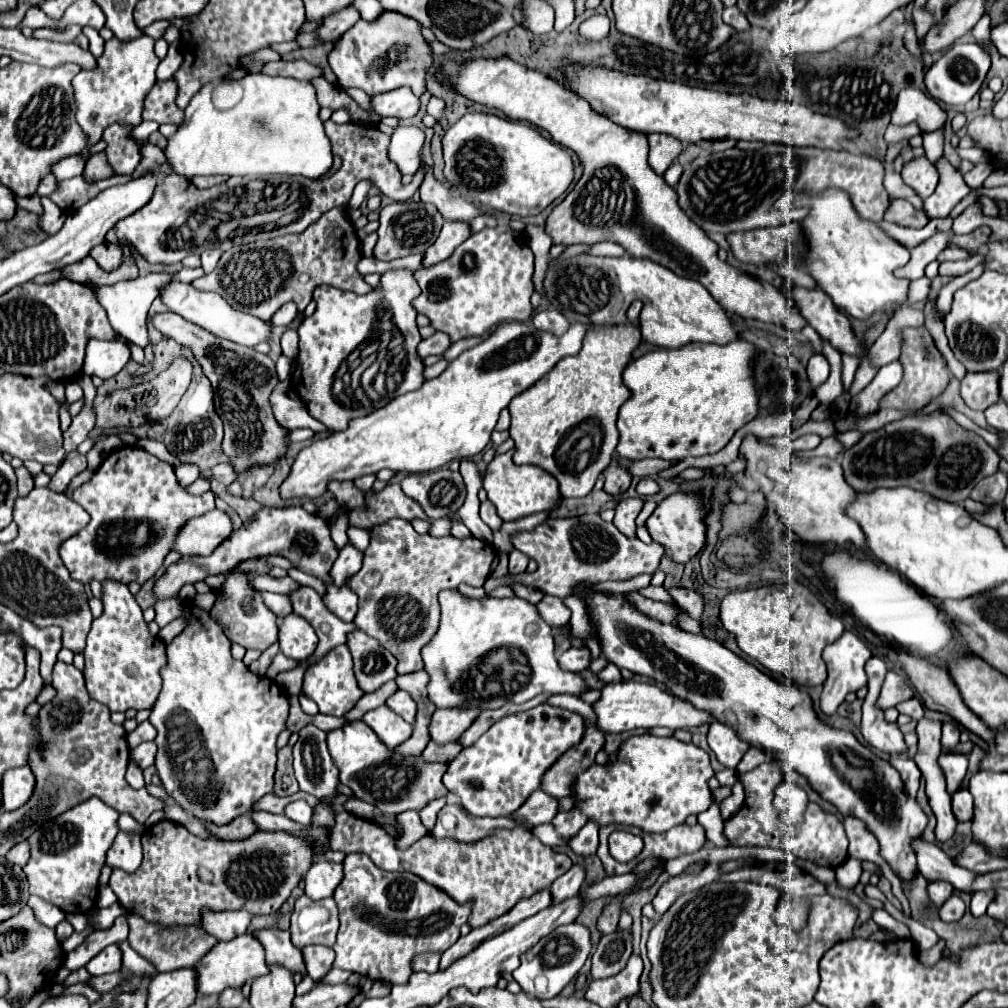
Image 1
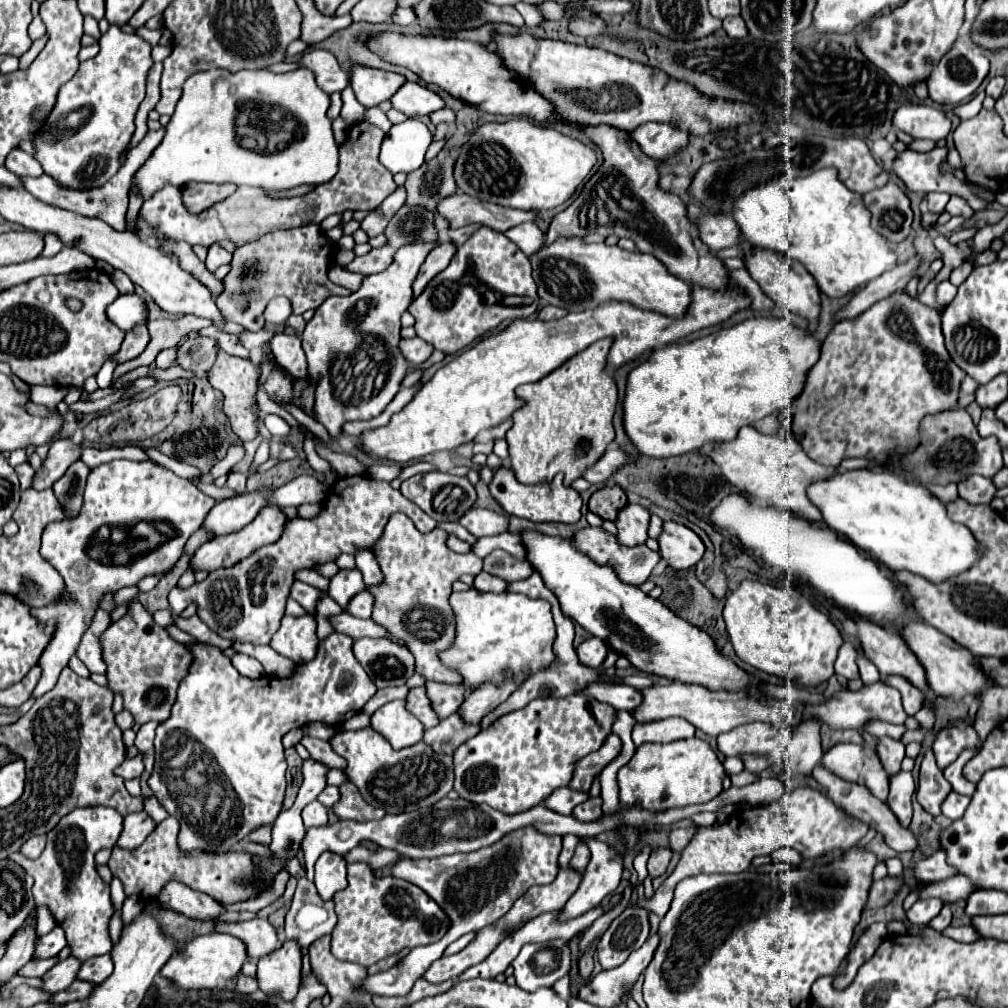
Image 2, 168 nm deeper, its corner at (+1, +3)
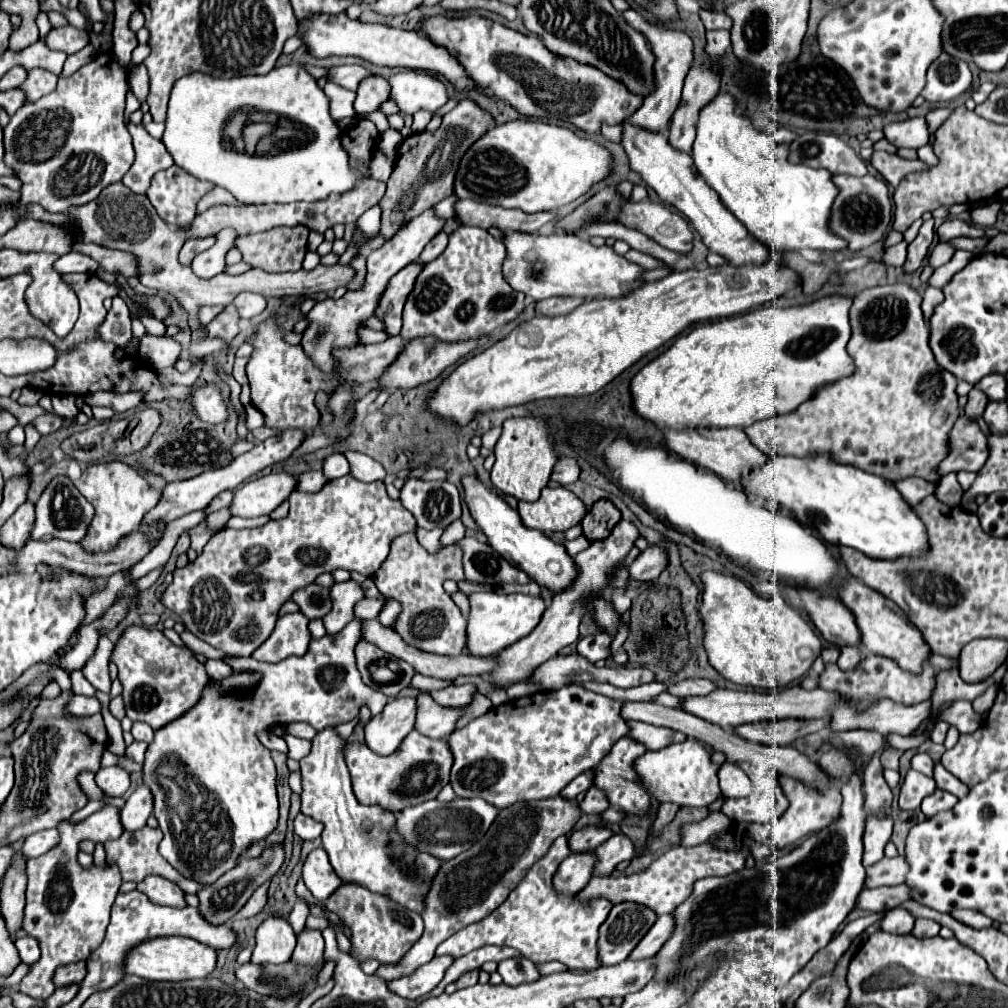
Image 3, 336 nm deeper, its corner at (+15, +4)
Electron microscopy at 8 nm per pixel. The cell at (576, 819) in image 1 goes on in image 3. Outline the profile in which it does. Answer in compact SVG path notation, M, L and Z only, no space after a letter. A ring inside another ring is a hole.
M589 789L583 797L583 801L579 803L581 813L589 813L589 815L597 815L601 813L605 807L609 807L609 803L605 801L605 795L599 789Z

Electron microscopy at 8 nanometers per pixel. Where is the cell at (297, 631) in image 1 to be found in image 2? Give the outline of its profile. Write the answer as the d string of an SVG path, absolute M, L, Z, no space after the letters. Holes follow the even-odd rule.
M305 614L299 618L285 616L281 620L281 628L275 632L271 640L271 648L277 650L277 654L291 658L295 664L309 662L317 654L317 622L315 616Z

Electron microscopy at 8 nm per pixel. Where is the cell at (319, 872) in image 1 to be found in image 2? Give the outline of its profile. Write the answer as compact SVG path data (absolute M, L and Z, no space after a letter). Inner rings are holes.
M323 852L315 864L315 886L323 900L347 886L347 862L335 852Z

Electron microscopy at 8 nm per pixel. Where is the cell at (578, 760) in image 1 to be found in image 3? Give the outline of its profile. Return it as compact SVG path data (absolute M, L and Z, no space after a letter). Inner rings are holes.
M621 737L611 751L599 761L597 767L593 767L593 787L601 789L607 795L607 801L611 803L611 807L615 809L625 809L629 813L645 813L645 809L649 809L651 803L655 803L649 793L645 793L645 787L639 785L637 775L633 773L633 759L637 759L637 755L645 753L647 749L643 745L633 743L633 739L629 737Z

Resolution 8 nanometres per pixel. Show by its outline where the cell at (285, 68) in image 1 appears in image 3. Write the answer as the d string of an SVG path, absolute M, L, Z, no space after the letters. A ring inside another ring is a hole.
M361 65L329 67L329 69L327 69L327 81L337 83L337 85L341 85L341 87L345 87L345 89L351 89L351 91L355 91L357 85L359 85L365 77L369 77L369 75L371 75L371 73L369 73L365 67L361 67Z

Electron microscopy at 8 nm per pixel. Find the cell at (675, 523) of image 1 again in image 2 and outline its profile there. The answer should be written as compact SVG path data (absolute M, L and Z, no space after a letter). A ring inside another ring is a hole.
M665 522L659 536L659 554L673 570L687 570L695 566L703 556L701 538L687 526Z

